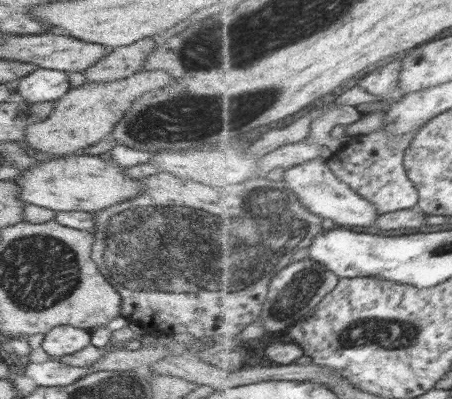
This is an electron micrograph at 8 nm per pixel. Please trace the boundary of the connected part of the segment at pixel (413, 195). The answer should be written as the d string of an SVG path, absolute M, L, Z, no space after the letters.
M379 129L375 133L352 137L343 148L331 155L329 167L359 195L377 205L379 214L411 209L420 202L420 191L407 175L404 157L416 134L393 134Z

